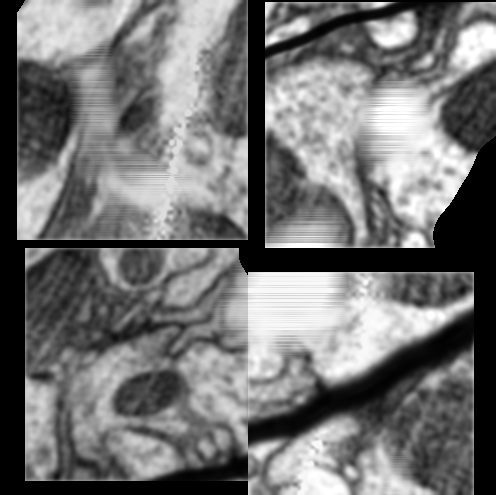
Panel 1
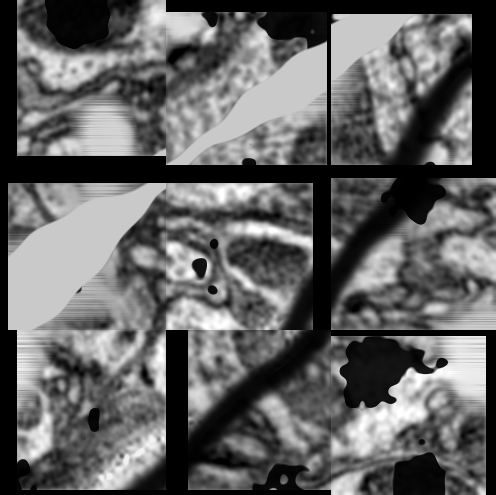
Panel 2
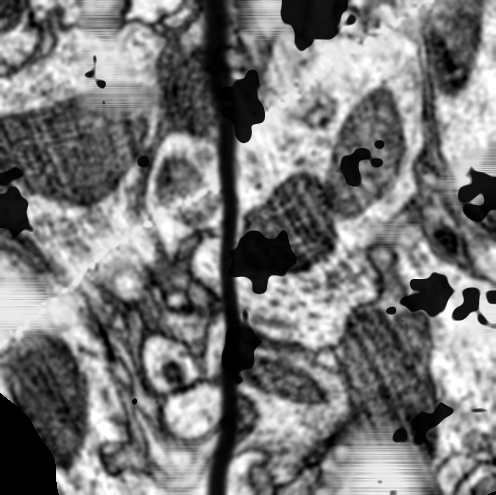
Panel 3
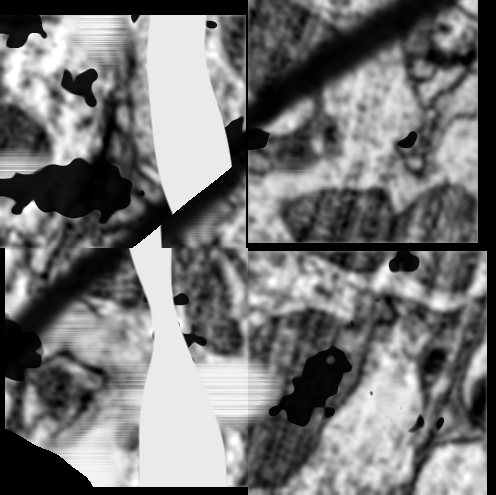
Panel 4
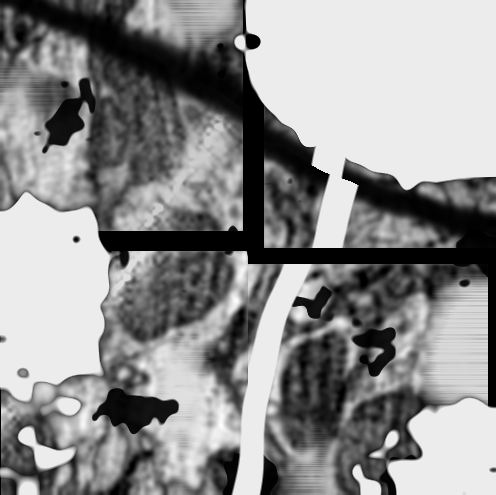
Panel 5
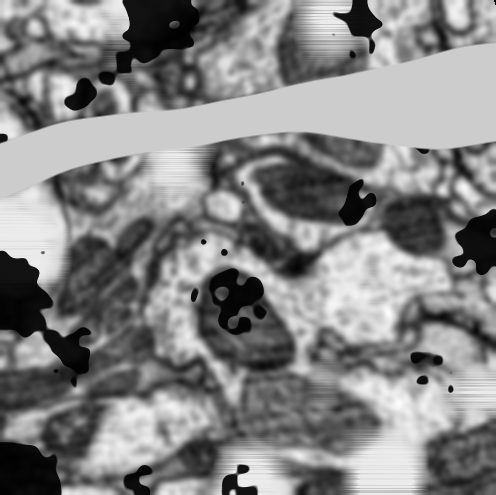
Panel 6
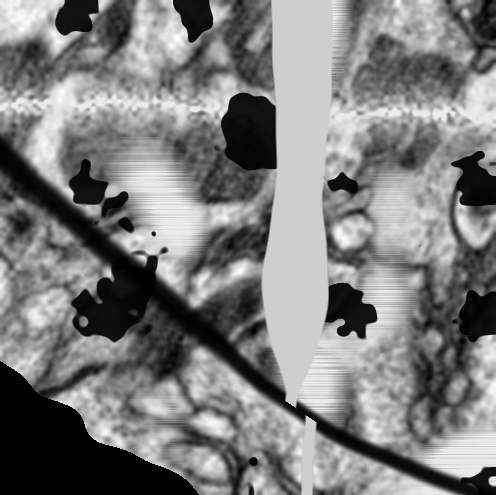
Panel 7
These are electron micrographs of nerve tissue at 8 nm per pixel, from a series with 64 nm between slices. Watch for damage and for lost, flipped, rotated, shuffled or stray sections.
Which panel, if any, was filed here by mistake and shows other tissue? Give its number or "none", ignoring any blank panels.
none

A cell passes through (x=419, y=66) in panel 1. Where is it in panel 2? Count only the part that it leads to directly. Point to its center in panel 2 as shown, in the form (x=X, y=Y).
(x=110, y=88)

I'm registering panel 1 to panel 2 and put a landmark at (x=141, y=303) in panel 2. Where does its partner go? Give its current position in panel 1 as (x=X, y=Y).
(x=91, y=445)

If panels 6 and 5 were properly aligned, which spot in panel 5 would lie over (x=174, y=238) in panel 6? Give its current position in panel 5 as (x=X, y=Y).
(x=286, y=230)

